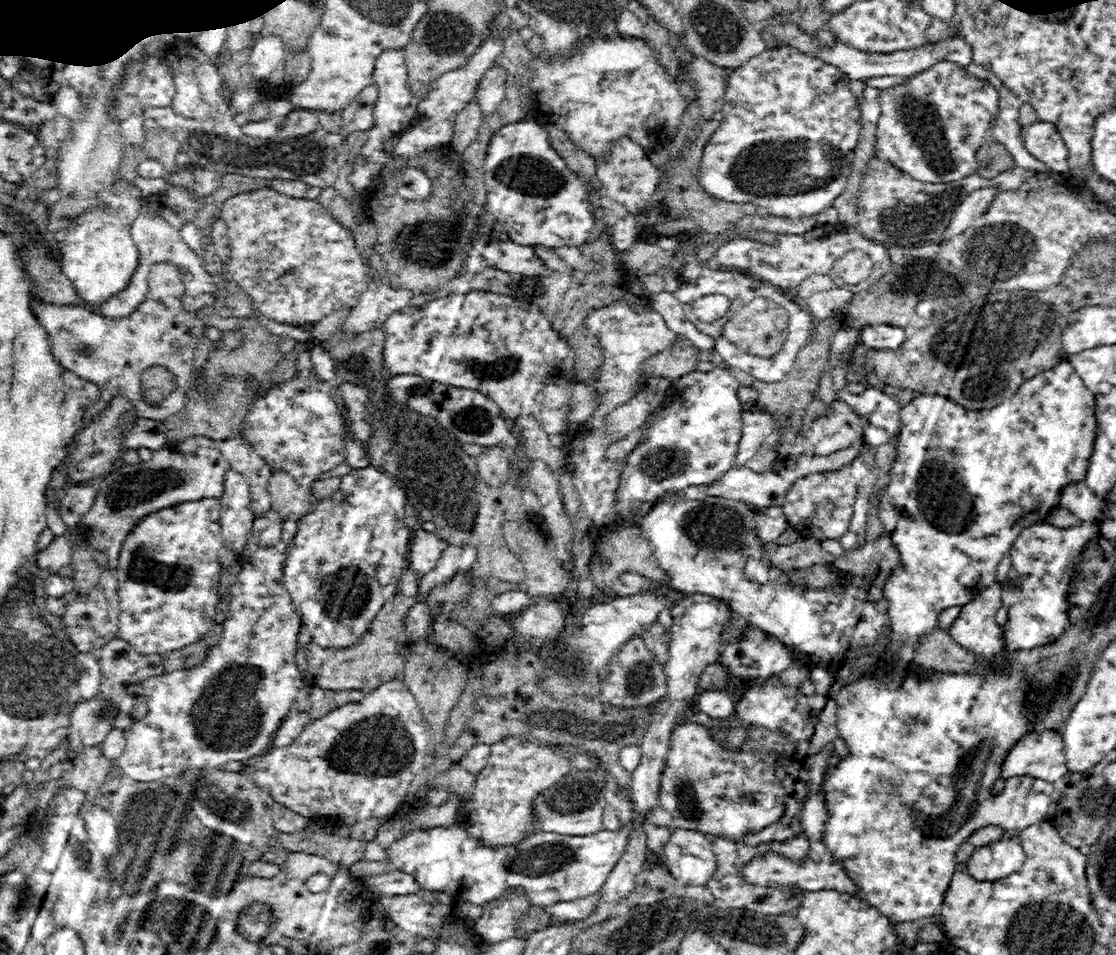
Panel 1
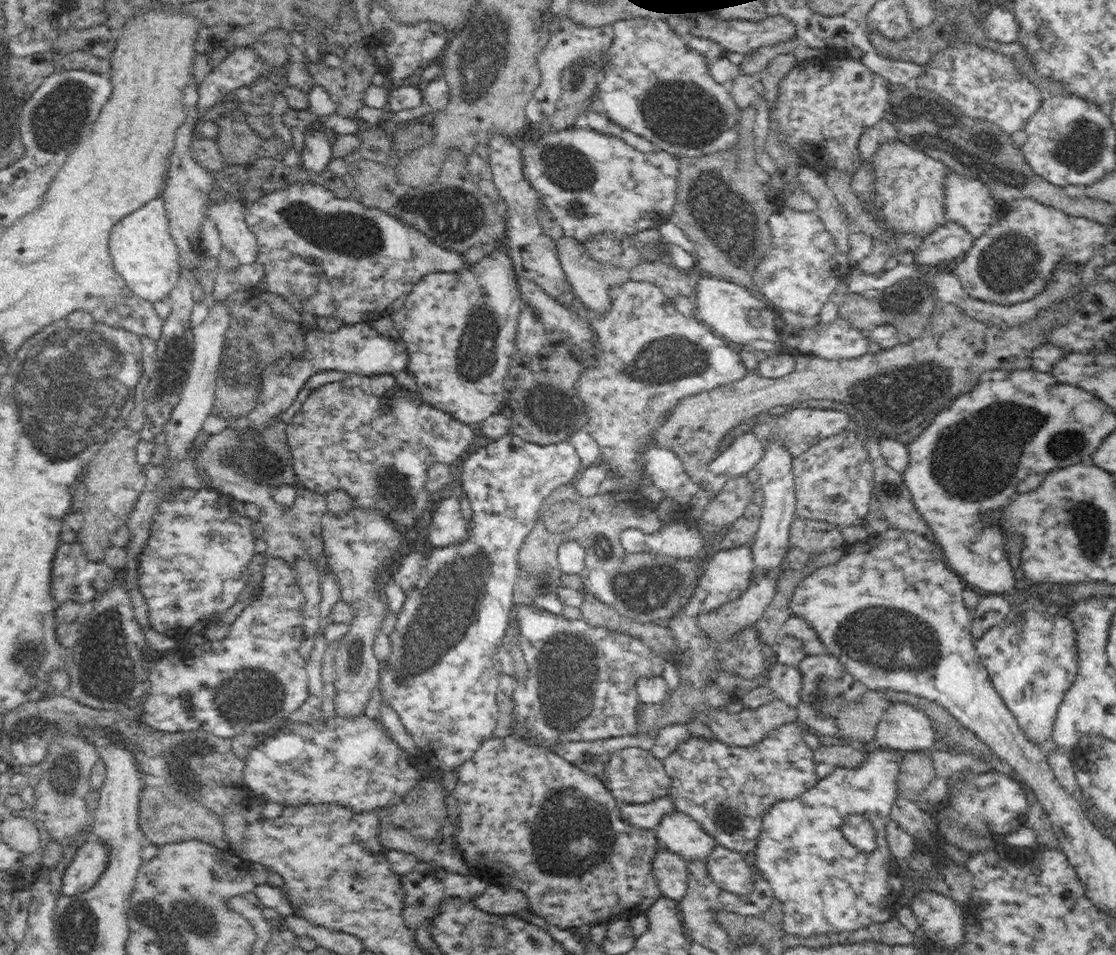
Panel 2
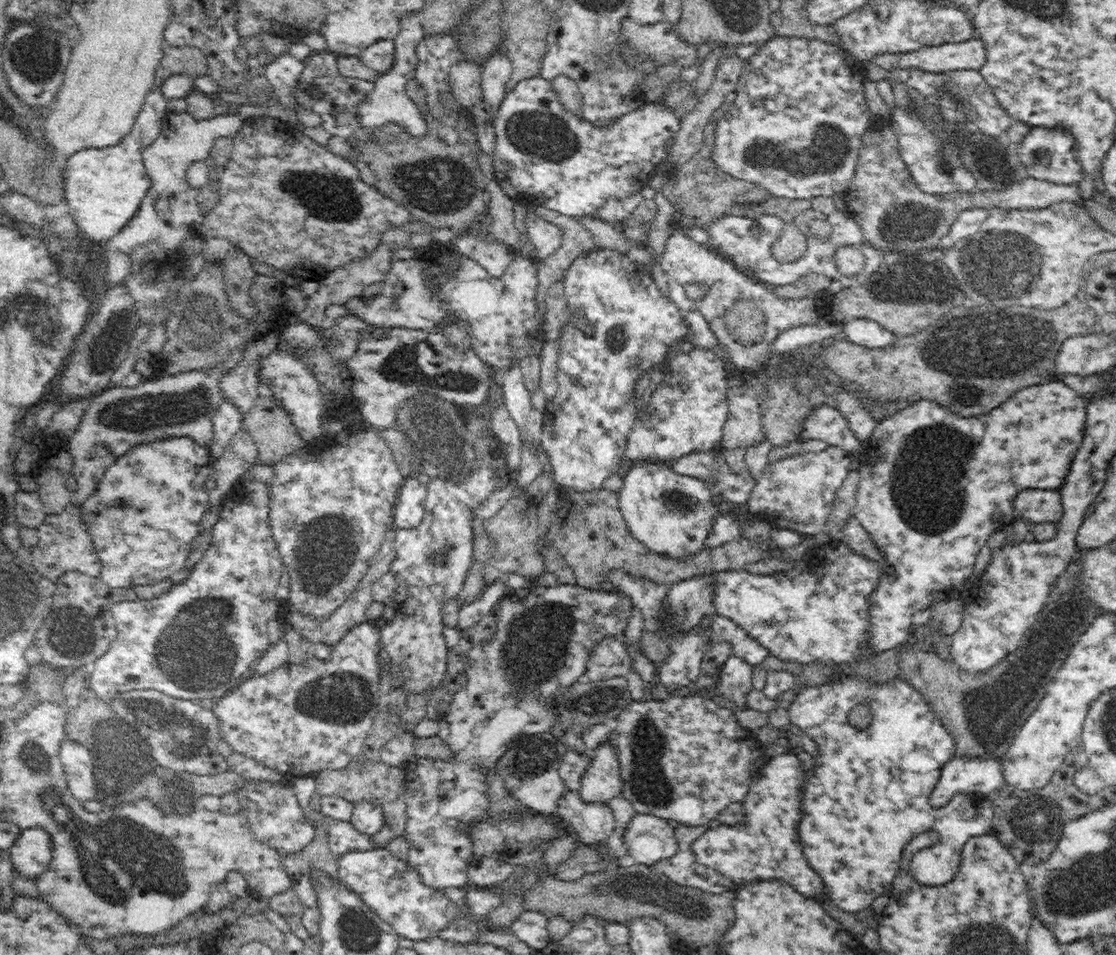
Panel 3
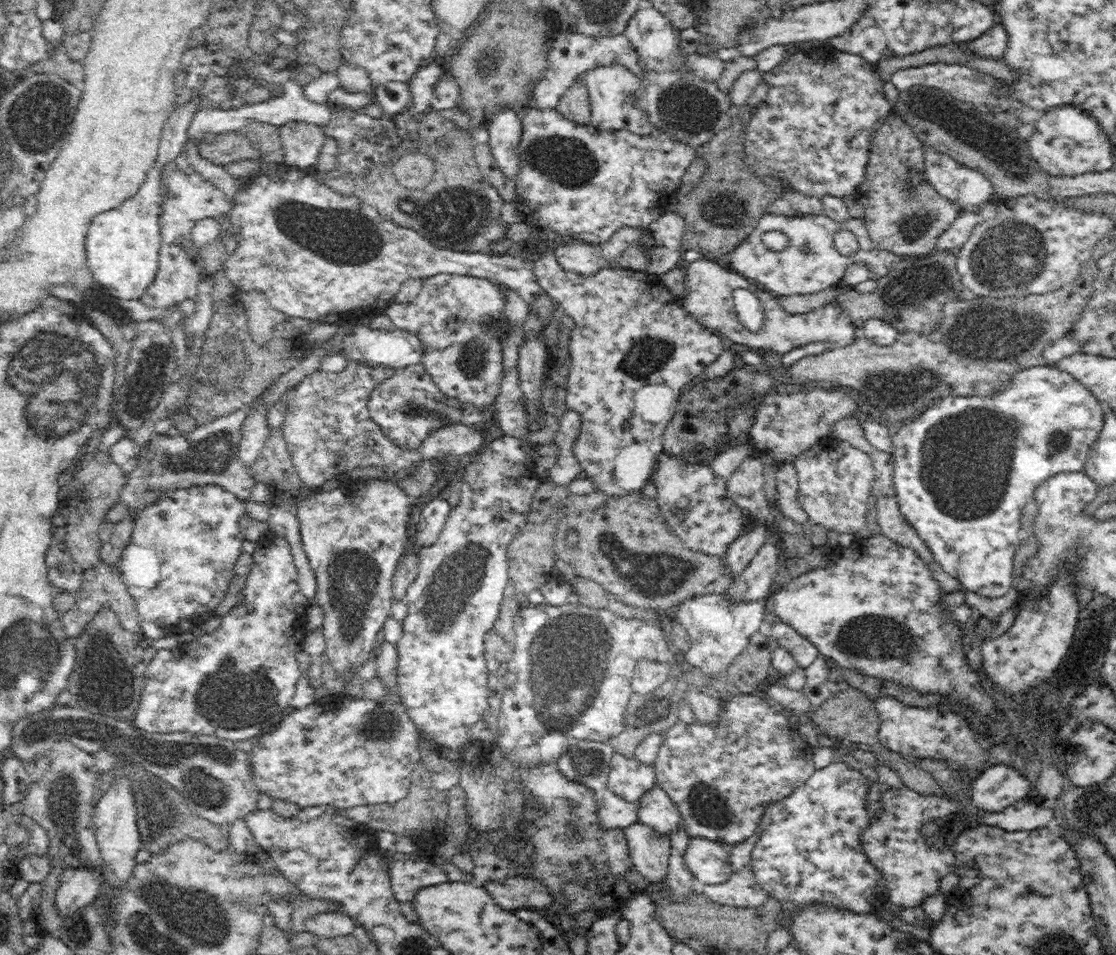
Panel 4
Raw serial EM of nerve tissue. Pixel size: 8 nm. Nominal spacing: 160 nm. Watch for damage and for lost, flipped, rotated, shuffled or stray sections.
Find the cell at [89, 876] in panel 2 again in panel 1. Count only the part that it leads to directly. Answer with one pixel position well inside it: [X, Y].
[65, 954]

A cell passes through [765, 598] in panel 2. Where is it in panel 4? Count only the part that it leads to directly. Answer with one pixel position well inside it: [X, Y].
[719, 630]

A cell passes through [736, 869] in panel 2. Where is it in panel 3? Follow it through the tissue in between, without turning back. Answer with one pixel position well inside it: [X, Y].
[649, 839]

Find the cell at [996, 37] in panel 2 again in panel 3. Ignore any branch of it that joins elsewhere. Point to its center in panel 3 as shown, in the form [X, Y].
[949, 57]

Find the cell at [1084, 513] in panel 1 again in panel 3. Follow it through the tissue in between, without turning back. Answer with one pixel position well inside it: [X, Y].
[1035, 506]

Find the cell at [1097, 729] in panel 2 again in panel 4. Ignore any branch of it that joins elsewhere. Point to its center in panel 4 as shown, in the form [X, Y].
[1097, 703]

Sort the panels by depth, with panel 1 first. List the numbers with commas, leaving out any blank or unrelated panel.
1, 3, 4, 2

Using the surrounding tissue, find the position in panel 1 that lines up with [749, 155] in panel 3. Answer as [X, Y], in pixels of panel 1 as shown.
[748, 174]

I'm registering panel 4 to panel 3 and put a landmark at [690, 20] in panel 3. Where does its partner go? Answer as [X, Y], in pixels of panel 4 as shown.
[696, 35]

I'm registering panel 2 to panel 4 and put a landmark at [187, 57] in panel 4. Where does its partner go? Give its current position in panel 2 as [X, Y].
[200, 55]

